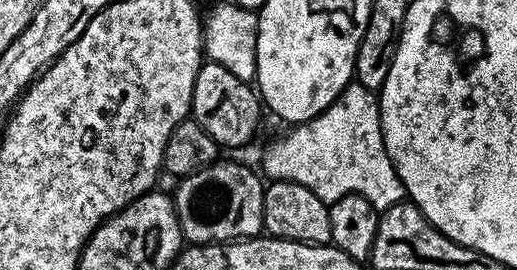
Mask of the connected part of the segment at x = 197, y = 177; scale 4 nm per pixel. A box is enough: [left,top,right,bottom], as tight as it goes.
[175,161,265,246]

